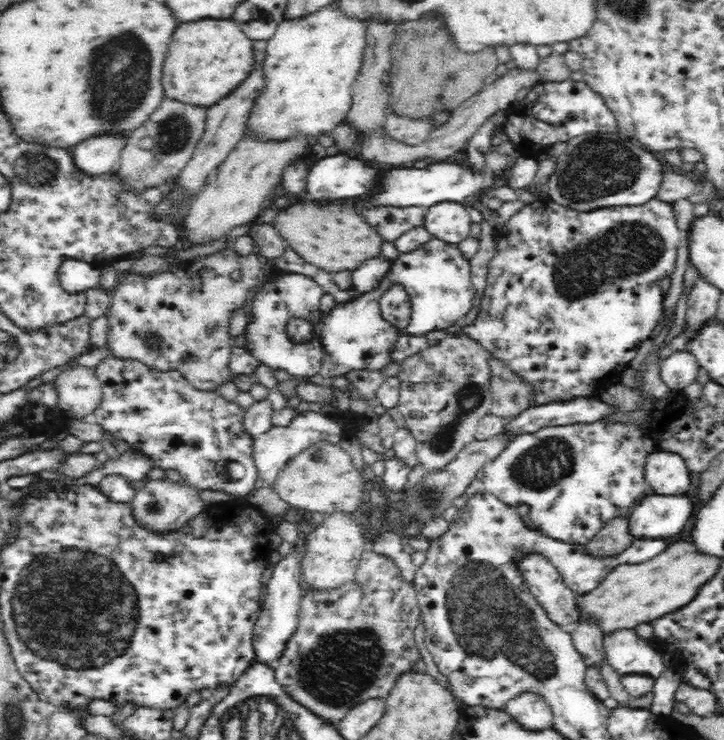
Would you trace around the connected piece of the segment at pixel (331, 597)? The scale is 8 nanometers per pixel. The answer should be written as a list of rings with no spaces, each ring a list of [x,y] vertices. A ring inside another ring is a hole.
[[[369,548],[362,553],[356,578],[352,582],[323,593],[316,590],[304,592],[297,621],[296,630],[286,641],[280,656],[272,663],[276,680],[296,702],[308,706],[310,710],[316,710],[316,714],[332,722],[342,721],[352,706],[360,704],[366,698],[386,698],[396,682],[399,682],[398,678],[404,673],[415,672],[420,667],[420,647],[415,641],[414,630],[420,625],[421,612],[413,583],[404,579],[398,565],[391,558]],[[352,608],[358,610],[356,616],[346,616],[346,612]]]

